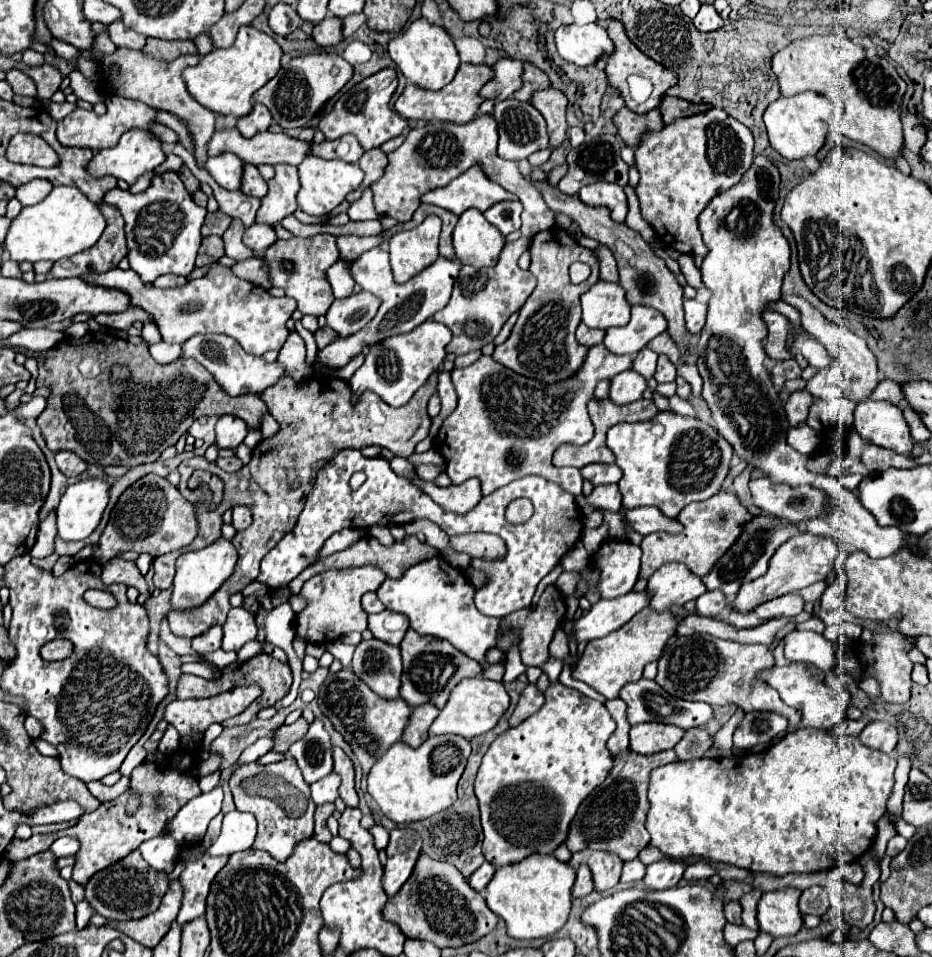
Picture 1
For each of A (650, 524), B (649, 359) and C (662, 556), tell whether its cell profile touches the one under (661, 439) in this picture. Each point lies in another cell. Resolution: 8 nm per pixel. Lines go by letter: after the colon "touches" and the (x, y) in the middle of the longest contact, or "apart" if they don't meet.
A: touches (652, 507)
B: apart
C: touches (698, 501)

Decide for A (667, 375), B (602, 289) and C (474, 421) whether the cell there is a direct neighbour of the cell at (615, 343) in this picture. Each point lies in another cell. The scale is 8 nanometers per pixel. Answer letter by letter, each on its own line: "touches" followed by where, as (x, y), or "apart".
A: apart
B: touches (625, 324)
C: touches (615, 352)

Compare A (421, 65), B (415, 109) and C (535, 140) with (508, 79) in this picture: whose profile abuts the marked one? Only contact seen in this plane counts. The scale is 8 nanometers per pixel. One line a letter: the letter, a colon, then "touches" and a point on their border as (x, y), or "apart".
A: apart
B: touches (486, 83)
C: touches (505, 100)

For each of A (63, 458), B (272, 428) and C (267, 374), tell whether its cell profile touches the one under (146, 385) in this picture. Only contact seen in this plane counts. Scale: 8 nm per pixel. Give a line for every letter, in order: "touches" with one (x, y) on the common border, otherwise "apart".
A: touches (75, 453)
B: touches (262, 419)
C: touches (215, 380)

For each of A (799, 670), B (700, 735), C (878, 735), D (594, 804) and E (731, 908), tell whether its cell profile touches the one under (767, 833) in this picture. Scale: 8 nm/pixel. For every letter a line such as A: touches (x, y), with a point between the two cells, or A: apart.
A: touches (814, 728)
B: touches (690, 759)
C: touches (873, 748)
D: touches (648, 799)
E: apart

